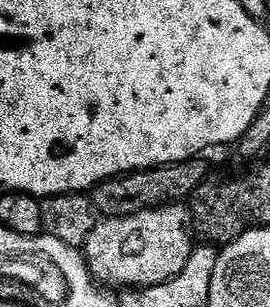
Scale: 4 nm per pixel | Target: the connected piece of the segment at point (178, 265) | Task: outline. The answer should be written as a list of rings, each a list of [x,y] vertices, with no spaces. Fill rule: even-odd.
[[[182,203],[163,204],[137,214],[100,219],[81,251],[100,285],[115,290],[142,290],[169,282],[185,270],[193,251],[191,236],[193,240],[188,209]]]

